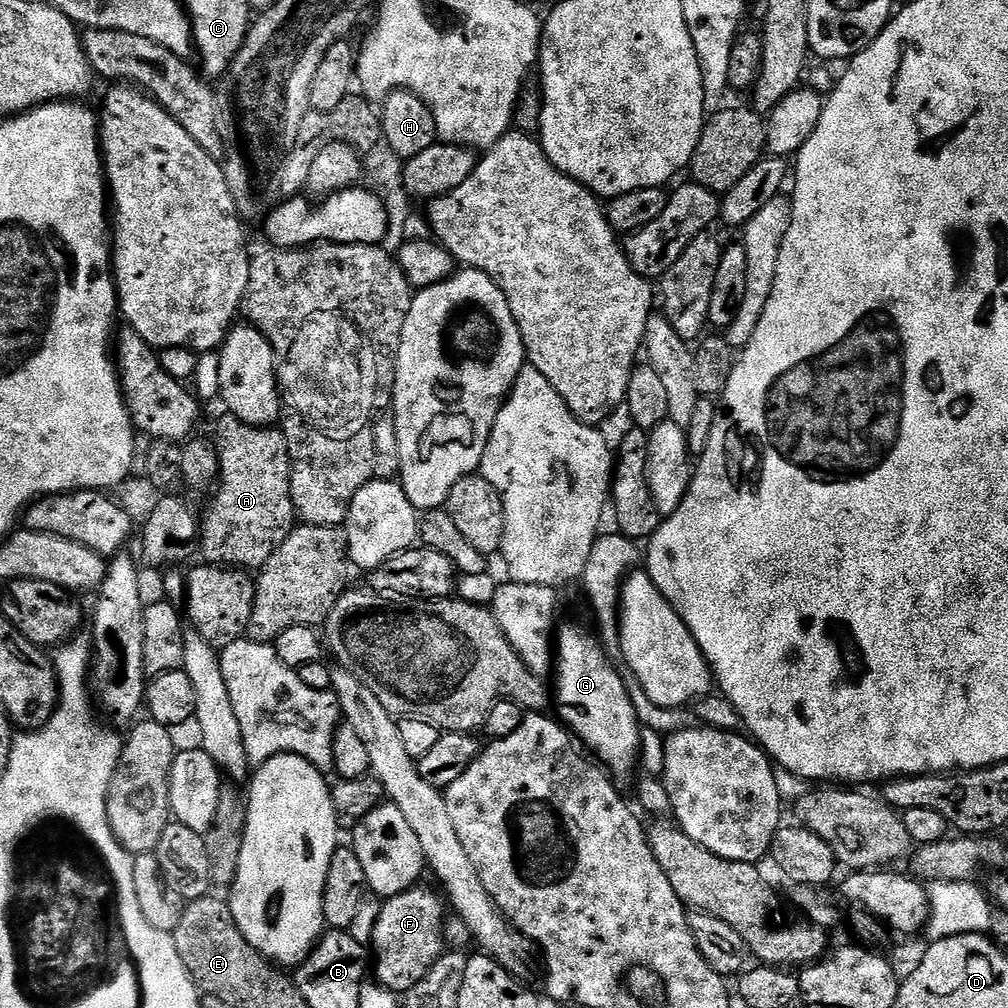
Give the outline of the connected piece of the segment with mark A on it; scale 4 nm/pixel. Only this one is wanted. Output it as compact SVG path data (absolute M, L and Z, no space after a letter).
M224 414L214 443L220 459L220 477L211 497L212 505L204 516L202 512L198 524L199 551L204 551L203 559L213 566L259 570L294 527L288 440L279 427L250 426L236 416Z

